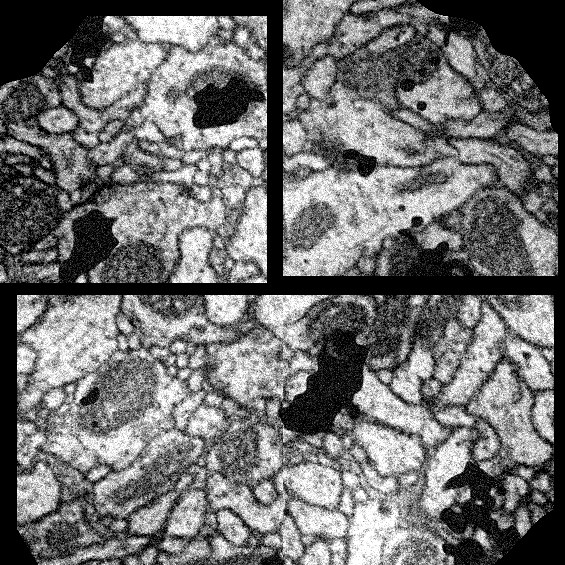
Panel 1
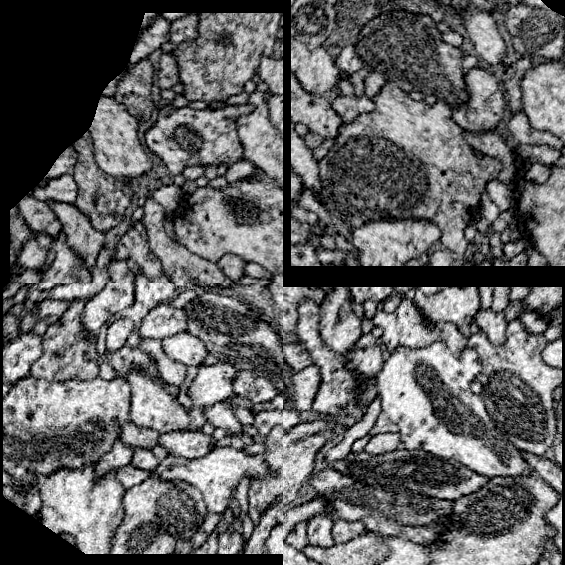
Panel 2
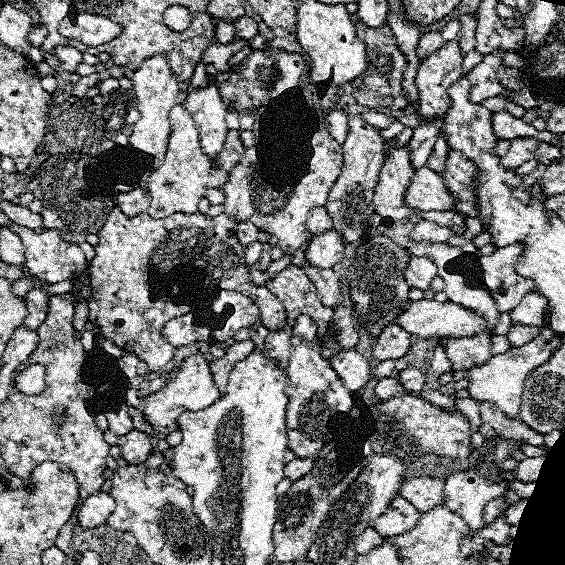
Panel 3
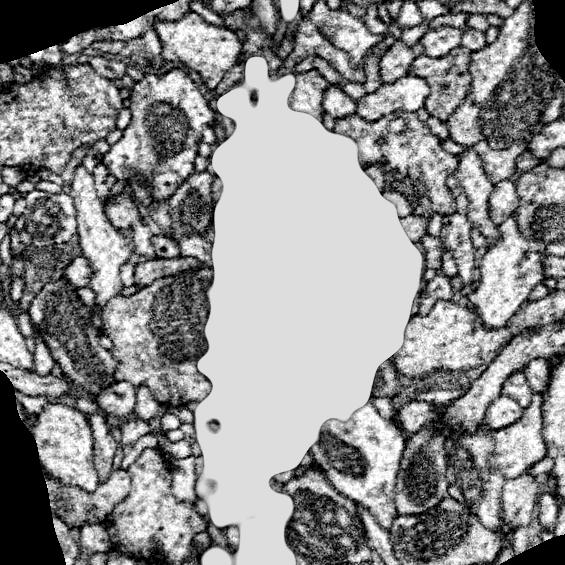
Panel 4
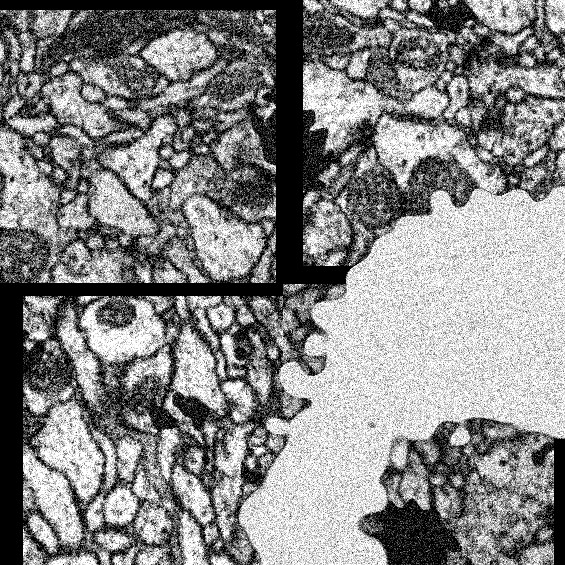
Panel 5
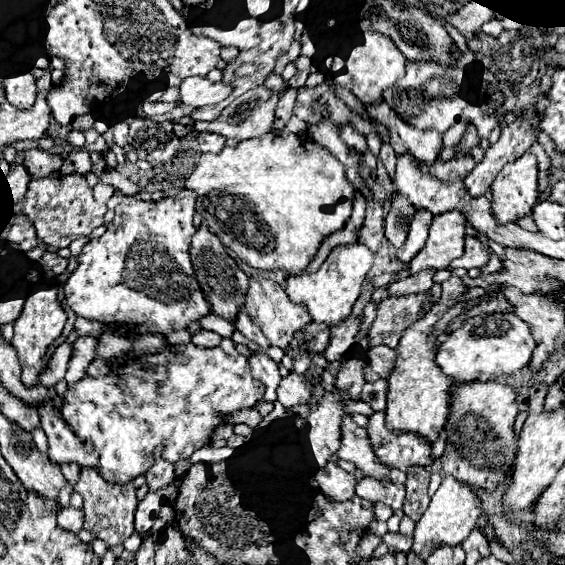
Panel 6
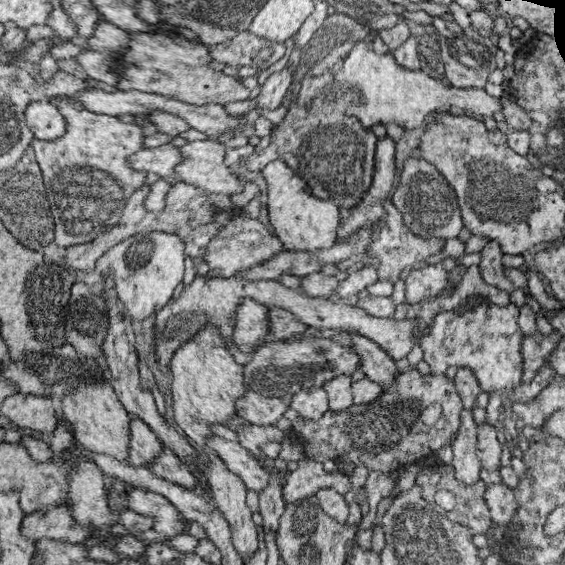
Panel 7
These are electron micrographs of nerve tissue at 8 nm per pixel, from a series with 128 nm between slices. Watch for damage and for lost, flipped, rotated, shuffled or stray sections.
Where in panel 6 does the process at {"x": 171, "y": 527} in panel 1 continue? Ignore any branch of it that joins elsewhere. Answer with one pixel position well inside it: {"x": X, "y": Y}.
{"x": 144, "y": 555}

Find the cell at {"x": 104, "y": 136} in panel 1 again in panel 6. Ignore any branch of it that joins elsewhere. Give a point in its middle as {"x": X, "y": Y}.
{"x": 436, "y": 96}

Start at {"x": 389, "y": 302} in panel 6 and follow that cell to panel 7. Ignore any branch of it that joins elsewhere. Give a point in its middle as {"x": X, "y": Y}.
{"x": 242, "y": 243}

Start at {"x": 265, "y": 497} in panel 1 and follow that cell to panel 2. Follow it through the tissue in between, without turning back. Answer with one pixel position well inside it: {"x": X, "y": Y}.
{"x": 188, "y": 351}

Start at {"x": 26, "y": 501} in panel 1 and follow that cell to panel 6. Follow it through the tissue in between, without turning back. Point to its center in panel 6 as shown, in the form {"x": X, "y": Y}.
{"x": 39, "y": 322}

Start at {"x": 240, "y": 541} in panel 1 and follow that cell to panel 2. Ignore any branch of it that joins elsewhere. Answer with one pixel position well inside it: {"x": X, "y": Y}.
{"x": 162, "y": 321}

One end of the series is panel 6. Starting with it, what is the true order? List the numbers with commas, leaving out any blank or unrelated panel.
6, 5, 7, 4, 2, 3, 1

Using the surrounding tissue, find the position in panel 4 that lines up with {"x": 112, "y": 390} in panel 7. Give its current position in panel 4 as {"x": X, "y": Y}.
{"x": 471, "y": 443}

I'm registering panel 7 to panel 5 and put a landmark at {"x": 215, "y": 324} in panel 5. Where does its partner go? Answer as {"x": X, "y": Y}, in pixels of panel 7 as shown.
{"x": 230, "y": 279}

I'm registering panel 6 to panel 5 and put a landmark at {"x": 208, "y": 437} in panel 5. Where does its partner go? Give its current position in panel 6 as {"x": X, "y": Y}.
{"x": 403, "y": 474}

